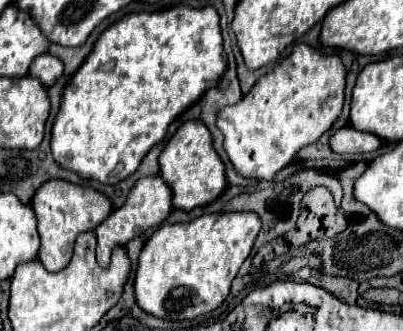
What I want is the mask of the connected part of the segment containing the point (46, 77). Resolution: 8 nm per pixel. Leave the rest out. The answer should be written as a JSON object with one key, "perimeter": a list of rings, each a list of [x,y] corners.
{"perimeter":[[[42,55],[42,57],[34,59],[34,63],[32,63],[28,73],[30,73],[30,77],[38,79],[44,87],[50,87],[62,77],[64,63],[54,55]]]}

